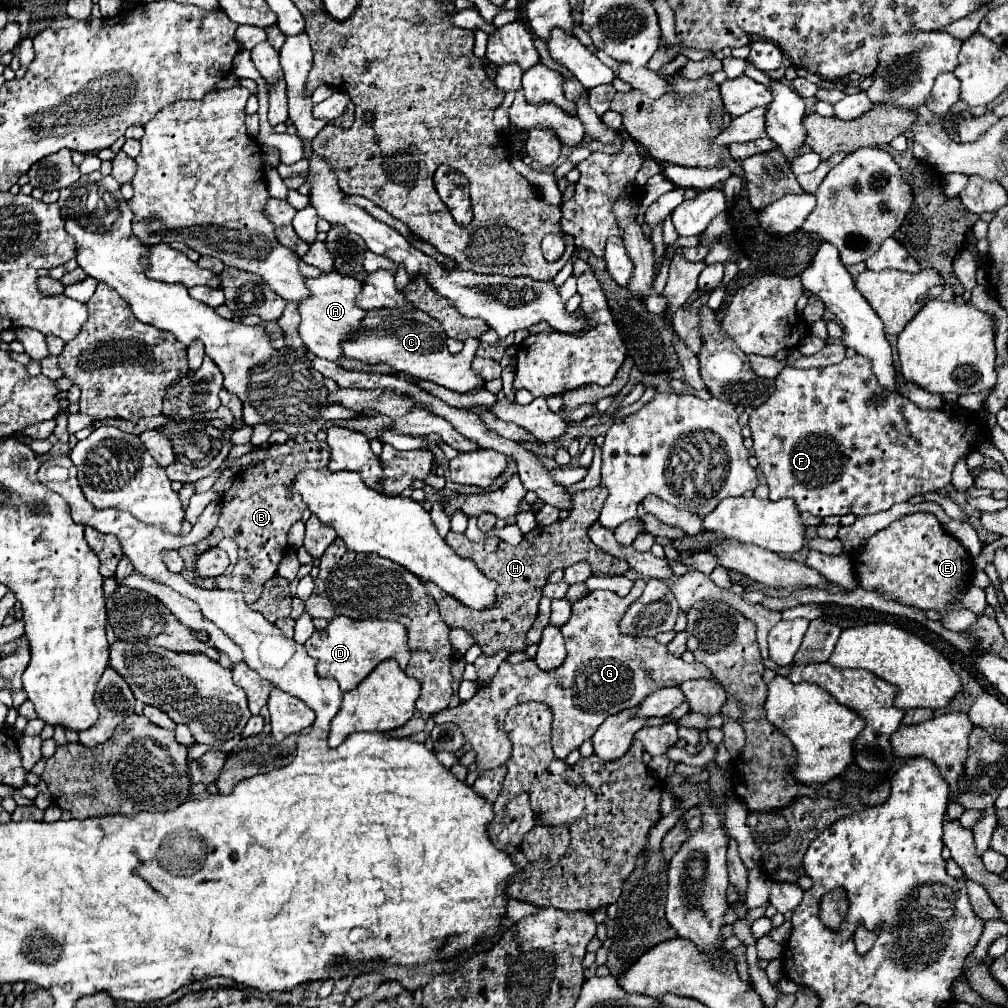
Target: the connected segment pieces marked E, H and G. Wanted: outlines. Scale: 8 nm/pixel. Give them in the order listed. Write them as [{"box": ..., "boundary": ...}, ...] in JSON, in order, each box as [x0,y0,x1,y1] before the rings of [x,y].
[{"box":[852,512,976,632],"boundary":[[[916,512],[894,520],[884,530],[876,532],[864,548],[854,552],[852,562],[860,586],[866,590],[876,590],[886,598],[906,602],[920,610],[938,610],[944,614],[942,624],[956,632],[964,632],[976,622],[976,614],[956,602],[960,592],[972,582],[972,556],[930,512]]]},{"box":[424,486,628,656],"boundary":[[[604,486],[576,492],[574,494],[574,508],[570,510],[570,516],[566,520],[560,520],[552,526],[538,526],[536,530],[532,530],[530,534],[524,536],[520,546],[510,546],[496,536],[488,536],[480,542],[472,542],[464,534],[448,532],[446,542],[456,550],[456,554],[462,558],[474,560],[478,564],[478,568],[488,578],[498,582],[498,598],[500,600],[496,602],[496,606],[478,612],[478,610],[470,610],[468,606],[460,606],[460,602],[456,602],[456,598],[452,598],[450,594],[444,594],[444,590],[432,586],[430,582],[424,582],[428,594],[436,600],[436,604],[440,608],[442,620],[450,628],[462,628],[468,634],[472,634],[474,642],[488,656],[498,654],[500,650],[508,650],[510,654],[524,652],[528,646],[526,634],[532,628],[536,614],[538,614],[538,602],[542,598],[542,588],[554,570],[568,568],[568,566],[582,562],[582,560],[588,560],[592,564],[594,574],[620,576],[628,570],[626,560],[614,558],[612,554],[600,550],[588,538],[588,526],[598,520],[606,498],[608,498],[608,490],[604,490]]]},{"box":[432,578,722,772],"boundary":[[[640,578],[640,580],[634,582],[630,594],[624,596],[624,598],[620,598],[616,592],[610,592],[610,590],[594,590],[588,596],[584,596],[582,600],[574,602],[570,620],[560,628],[562,634],[564,634],[564,640],[566,640],[566,648],[568,648],[568,656],[566,656],[566,660],[564,660],[564,664],[560,668],[556,668],[552,672],[546,672],[546,670],[540,670],[536,666],[536,662],[532,662],[532,660],[524,660],[524,662],[518,662],[518,664],[510,664],[510,662],[504,660],[500,664],[496,676],[486,686],[482,686],[470,700],[460,702],[454,708],[446,708],[446,710],[434,714],[432,720],[436,724],[452,722],[452,724],[460,726],[462,732],[464,732],[466,742],[470,742],[470,746],[478,754],[476,756],[478,770],[484,772],[484,770],[492,770],[504,764],[511,756],[512,744],[508,734],[504,734],[504,718],[506,718],[506,712],[512,706],[518,706],[522,702],[530,702],[530,700],[542,702],[542,704],[546,704],[552,710],[552,714],[554,714],[554,722],[552,722],[552,750],[554,750],[556,758],[564,760],[572,750],[578,750],[584,740],[592,738],[592,734],[600,728],[600,724],[608,716],[618,714],[618,712],[622,712],[626,708],[638,706],[646,696],[650,696],[652,692],[656,692],[660,688],[680,686],[686,680],[698,680],[698,678],[712,680],[714,684],[722,686],[702,662],[686,664],[682,658],[672,656],[666,650],[666,646],[658,644],[654,638],[632,638],[632,636],[622,636],[620,634],[618,622],[620,622],[620,618],[623,617],[628,606],[636,598],[640,598],[644,586],[646,586],[646,580]]]}]

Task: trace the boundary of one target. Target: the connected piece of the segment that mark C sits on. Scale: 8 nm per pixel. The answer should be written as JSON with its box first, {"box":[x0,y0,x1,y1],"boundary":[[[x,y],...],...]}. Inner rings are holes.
{"box":[342,308,486,394],"boundary":[[[394,308],[370,310],[362,324],[364,328],[358,334],[358,338],[342,344],[344,354],[348,358],[370,362],[370,364],[384,362],[388,366],[394,366],[398,372],[424,378],[424,380],[432,380],[458,394],[474,392],[476,388],[486,384],[486,380],[480,378],[480,374],[472,370],[472,360],[480,346],[478,338],[464,340],[462,352],[450,354],[446,346],[448,336],[444,334],[440,322],[436,322],[434,318],[430,318],[428,314],[420,310],[416,312],[404,312],[404,310],[394,310]]]}

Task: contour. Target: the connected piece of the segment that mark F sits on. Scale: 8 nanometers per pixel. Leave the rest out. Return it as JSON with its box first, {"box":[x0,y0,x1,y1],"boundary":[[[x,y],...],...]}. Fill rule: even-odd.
{"box":[750,354,990,518],"boundary":[[[854,354],[852,358],[844,358],[842,362],[826,366],[826,368],[808,368],[808,370],[784,368],[776,378],[776,392],[768,398],[766,404],[762,404],[760,408],[756,408],[750,414],[750,428],[752,428],[754,452],[756,452],[758,464],[760,464],[766,480],[768,480],[768,486],[770,486],[770,500],[794,498],[802,512],[810,512],[810,514],[822,516],[822,518],[824,516],[844,516],[844,514],[868,516],[868,514],[884,512],[896,502],[908,502],[912,496],[942,490],[944,486],[950,484],[950,476],[952,476],[952,470],[954,470],[956,462],[966,458],[978,446],[980,440],[990,440],[988,438],[988,426],[986,426],[984,420],[980,422],[978,412],[966,412],[966,422],[962,422],[960,416],[958,416],[958,410],[954,410],[952,416],[948,416],[942,408],[922,410],[914,402],[910,402],[906,396],[902,396],[900,392],[884,390],[876,382],[876,376],[872,374],[868,358],[864,358],[862,354]]]}

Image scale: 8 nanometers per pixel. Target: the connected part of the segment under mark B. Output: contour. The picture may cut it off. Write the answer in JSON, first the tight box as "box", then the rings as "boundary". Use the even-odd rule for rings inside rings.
{"box":[180,442,330,604],"boundary":[[[304,442],[304,444],[282,444],[282,446],[270,446],[266,448],[268,458],[252,468],[246,468],[244,472],[236,474],[234,484],[228,488],[228,492],[222,496],[222,514],[212,530],[210,536],[206,536],[202,542],[180,548],[180,554],[184,558],[184,570],[182,576],[188,582],[200,584],[204,588],[230,588],[230,590],[240,590],[244,592],[244,600],[248,604],[256,602],[262,594],[264,582],[272,578],[278,570],[278,564],[282,556],[288,550],[288,532],[294,522],[302,518],[302,512],[306,510],[304,500],[292,492],[292,478],[296,478],[296,470],[306,470],[306,468],[324,468],[328,466],[330,450],[326,442]],[[222,538],[234,538],[240,546],[240,564],[234,566],[234,570],[228,576],[218,576],[218,578],[200,578],[196,574],[196,558],[214,548]]]}

